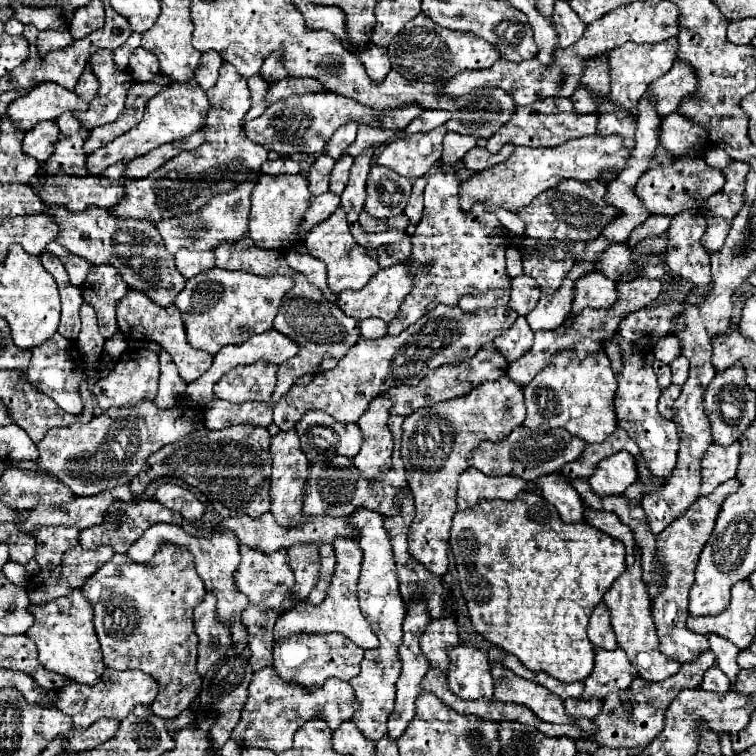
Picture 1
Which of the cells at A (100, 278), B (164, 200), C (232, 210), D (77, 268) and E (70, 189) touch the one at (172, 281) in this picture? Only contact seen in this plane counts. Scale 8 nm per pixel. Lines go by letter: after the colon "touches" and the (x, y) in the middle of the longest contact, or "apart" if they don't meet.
A: touches (117, 270)
B: touches (131, 217)
C: touches (163, 241)
D: touches (80, 256)
E: touches (78, 210)

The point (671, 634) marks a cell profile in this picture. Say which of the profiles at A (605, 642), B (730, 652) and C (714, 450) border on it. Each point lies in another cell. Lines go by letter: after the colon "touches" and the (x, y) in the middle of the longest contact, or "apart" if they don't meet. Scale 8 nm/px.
A: apart
B: touches (708, 642)
C: touches (717, 485)

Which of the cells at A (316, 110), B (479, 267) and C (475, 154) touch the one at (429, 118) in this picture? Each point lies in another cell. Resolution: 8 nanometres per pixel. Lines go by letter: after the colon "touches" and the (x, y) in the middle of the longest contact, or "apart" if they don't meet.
A: touches (412, 120)
B: apart
C: apart

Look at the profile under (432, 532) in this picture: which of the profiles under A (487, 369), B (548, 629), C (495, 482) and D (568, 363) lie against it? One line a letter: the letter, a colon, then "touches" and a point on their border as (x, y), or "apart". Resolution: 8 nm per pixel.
A: touches (455, 396)
B: touches (449, 530)
C: touches (456, 487)
D: touches (524, 405)

